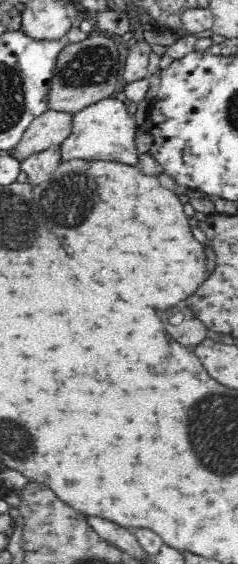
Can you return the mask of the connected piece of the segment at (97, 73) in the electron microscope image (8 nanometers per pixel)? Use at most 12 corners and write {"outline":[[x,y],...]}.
{"outline":[[118,42],[70,43],[57,56],[49,109],[74,114],[127,99]]}

